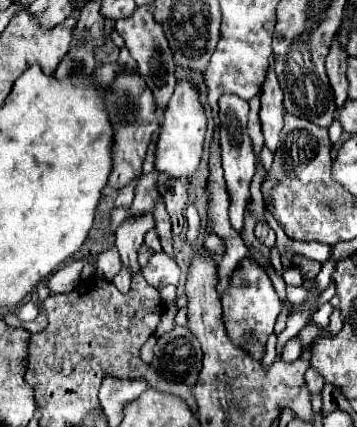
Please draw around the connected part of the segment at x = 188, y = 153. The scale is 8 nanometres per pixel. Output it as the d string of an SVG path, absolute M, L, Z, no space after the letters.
M182 80L182 82L178 82L174 96L170 98L170 104L164 112L164 128L160 128L160 136L158 136L156 152L154 152L156 172L160 172L168 178L178 178L178 180L190 178L196 172L200 158L202 158L204 134L206 134L206 114L200 104L198 92L192 86L192 82Z

